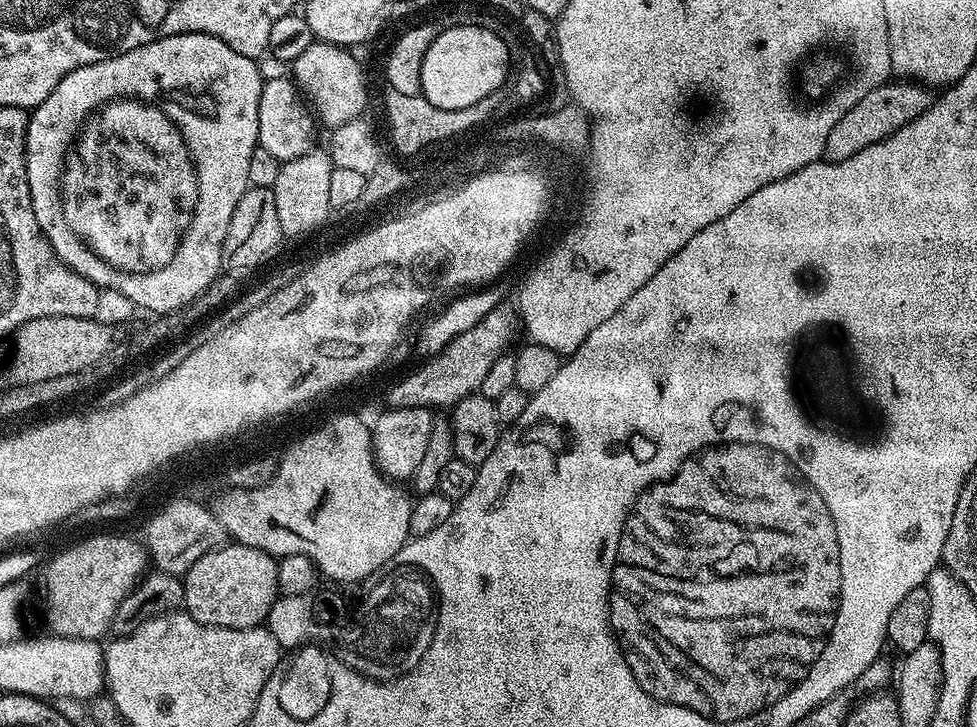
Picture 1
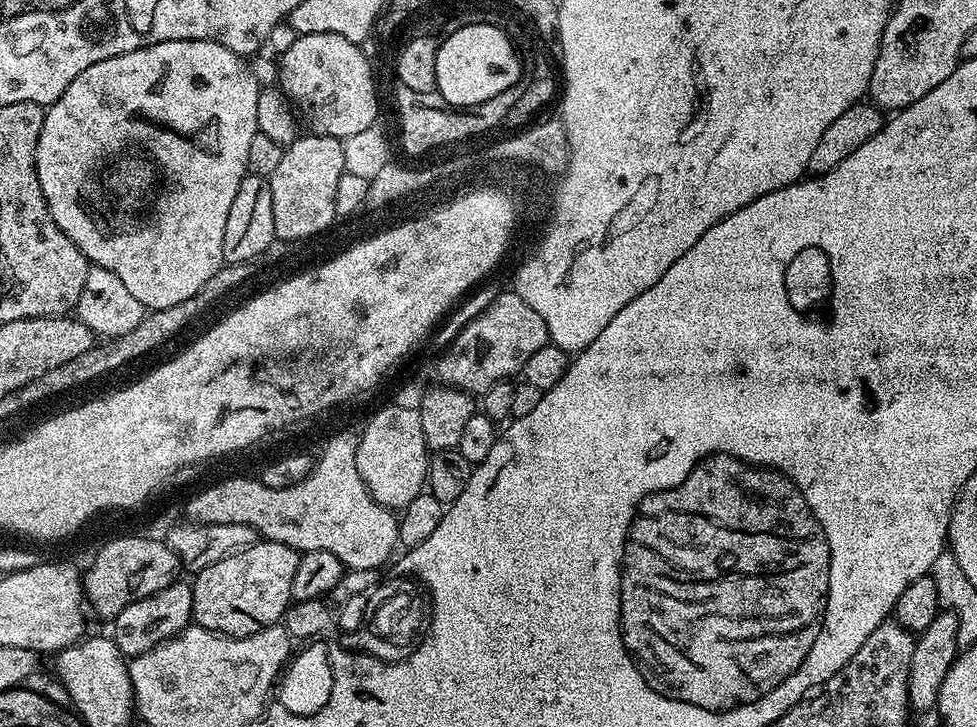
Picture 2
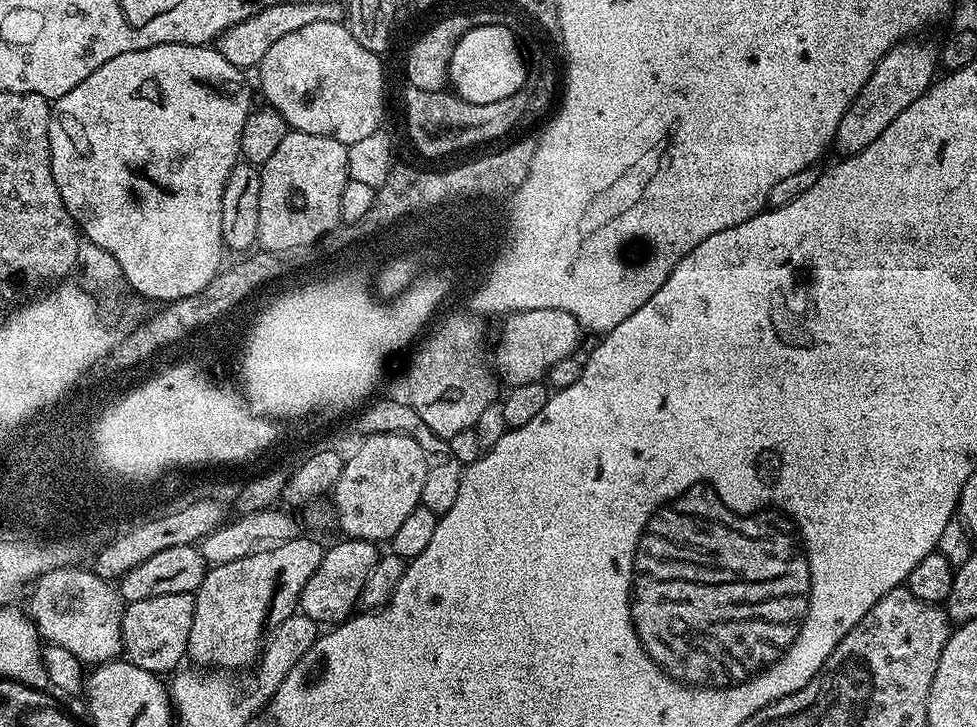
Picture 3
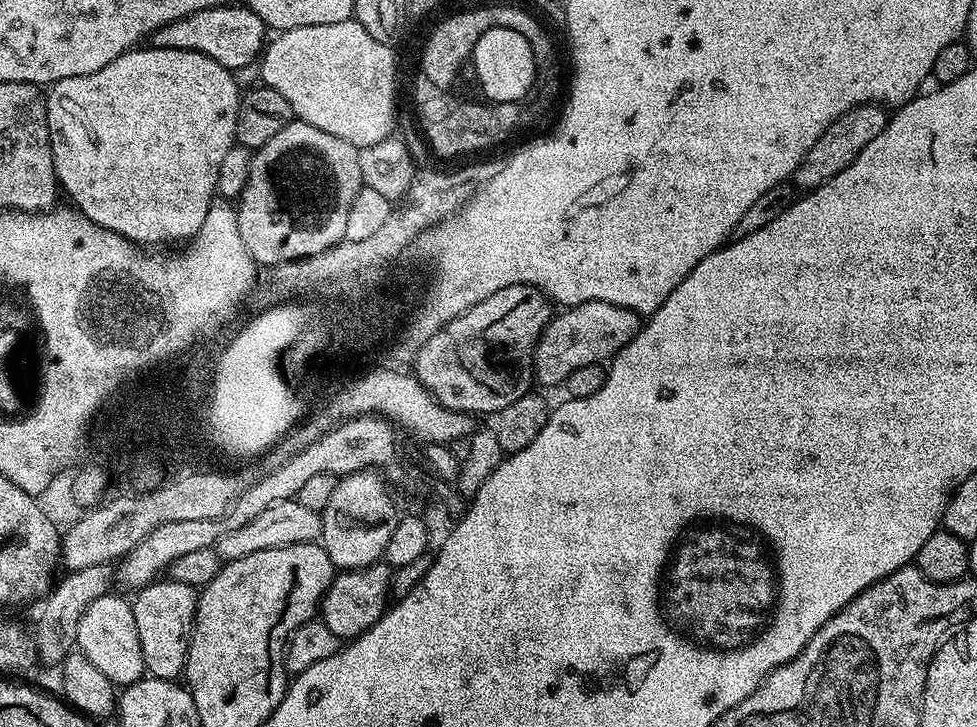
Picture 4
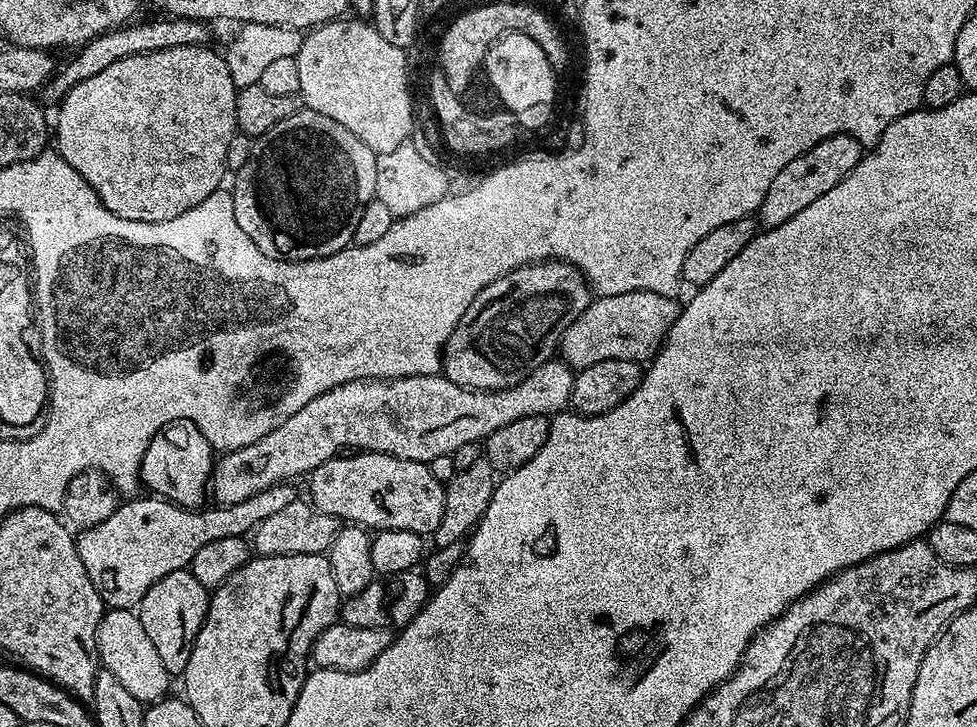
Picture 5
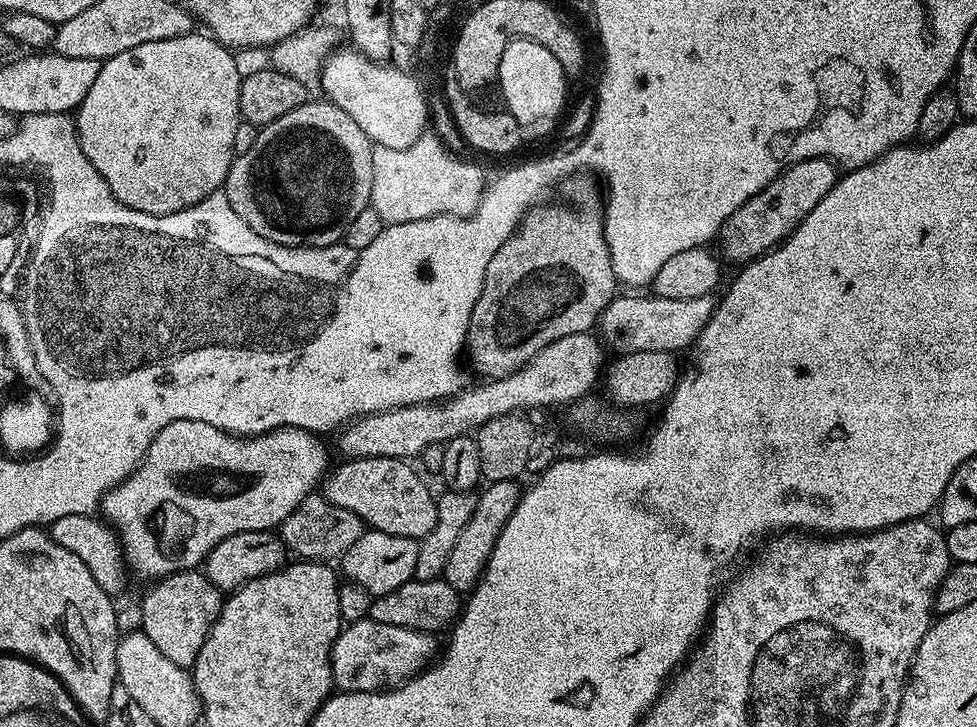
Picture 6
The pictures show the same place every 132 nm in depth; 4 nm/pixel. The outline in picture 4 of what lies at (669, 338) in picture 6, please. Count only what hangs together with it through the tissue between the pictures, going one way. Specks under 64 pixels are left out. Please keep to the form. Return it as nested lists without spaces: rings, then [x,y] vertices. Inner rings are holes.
[[[586,302],[573,304],[557,311],[544,328],[532,353],[532,374],[537,385],[552,388],[563,385],[574,370],[591,364],[603,365],[622,350],[622,346],[635,338],[642,327],[642,320],[629,308],[614,306],[610,302]]]

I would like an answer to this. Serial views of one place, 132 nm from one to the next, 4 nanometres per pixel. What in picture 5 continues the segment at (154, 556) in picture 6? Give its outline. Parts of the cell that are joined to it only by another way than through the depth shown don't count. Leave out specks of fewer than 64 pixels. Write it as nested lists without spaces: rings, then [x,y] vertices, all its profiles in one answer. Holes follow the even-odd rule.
[[[175,420],[167,424],[152,440],[150,464],[160,468],[158,492],[163,499],[193,510],[205,503],[214,467],[214,449],[206,442],[197,424],[189,420]]]

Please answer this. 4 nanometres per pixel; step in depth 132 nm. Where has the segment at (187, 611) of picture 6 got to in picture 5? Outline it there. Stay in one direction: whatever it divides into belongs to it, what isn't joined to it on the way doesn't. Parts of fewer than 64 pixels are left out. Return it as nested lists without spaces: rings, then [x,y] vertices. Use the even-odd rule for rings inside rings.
[[[185,570],[166,574],[166,578],[154,582],[138,605],[142,630],[146,630],[150,642],[154,642],[154,650],[158,650],[158,658],[162,658],[162,666],[166,666],[170,674],[182,674],[186,670],[186,662],[190,662],[190,650],[208,613],[209,599],[209,589],[204,588],[198,578],[194,578],[191,570]]]

